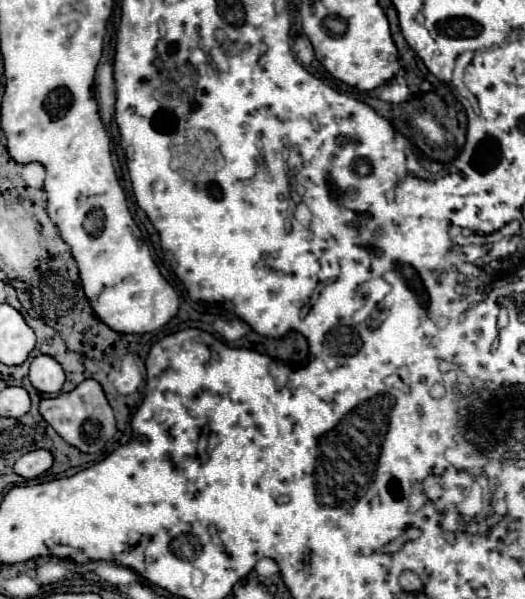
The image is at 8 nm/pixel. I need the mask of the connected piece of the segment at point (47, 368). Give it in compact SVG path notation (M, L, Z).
M38 355L34 357L34 361L30 363L30 383L44 393L56 395L62 385L64 385L66 373L60 367L60 363L56 359L52 359L50 355Z

